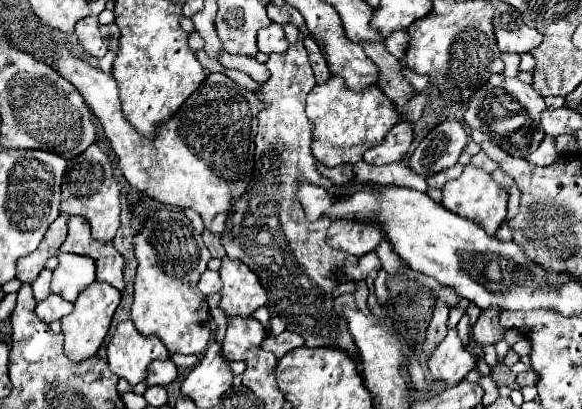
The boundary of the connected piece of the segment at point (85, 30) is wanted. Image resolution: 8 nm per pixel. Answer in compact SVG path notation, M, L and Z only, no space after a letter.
M84 17L80 19L80 23L76 23L76 35L82 43L82 47L94 55L94 57L104 57L104 53L108 51L104 37L100 35L100 23L98 17Z

